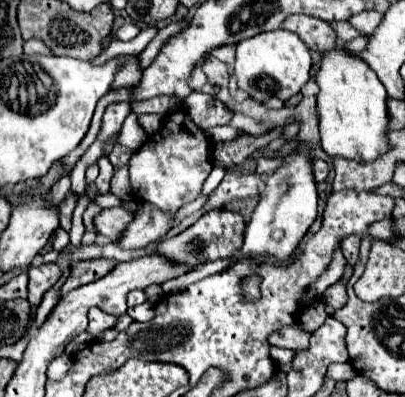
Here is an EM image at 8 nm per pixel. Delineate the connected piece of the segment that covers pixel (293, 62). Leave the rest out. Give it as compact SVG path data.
M278 29L262 35L254 35L236 45L234 73L238 87L244 89L256 101L264 101L264 95L274 95L282 101L300 93L300 87L310 79L312 57L306 43L292 31Z

